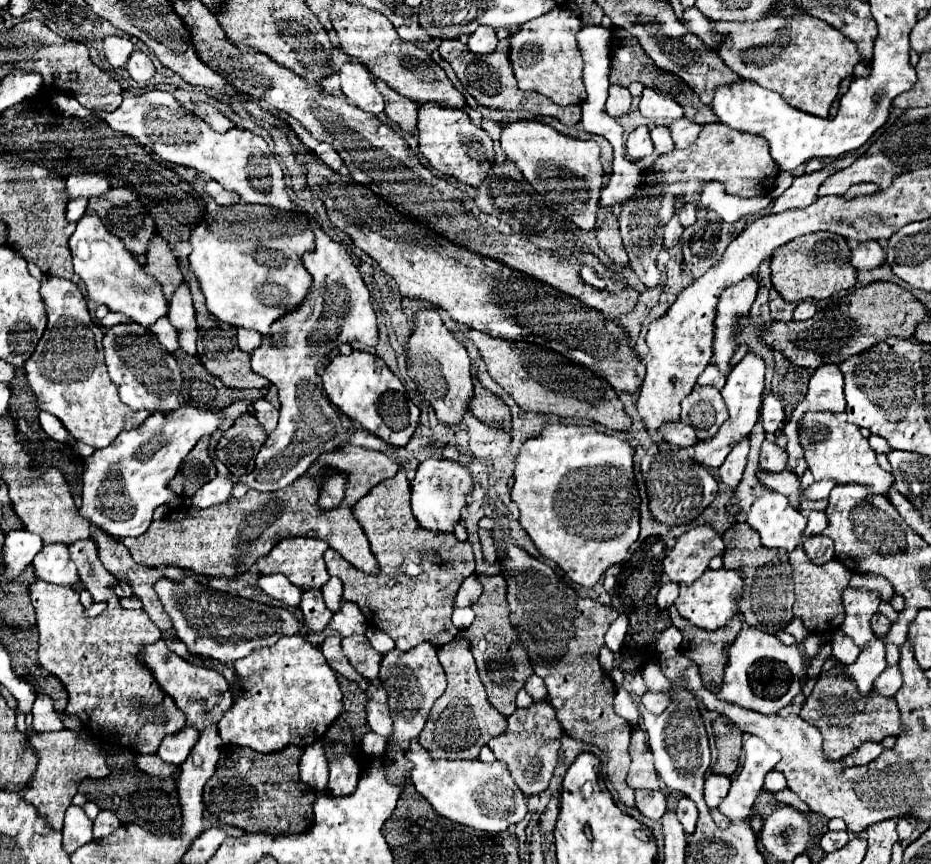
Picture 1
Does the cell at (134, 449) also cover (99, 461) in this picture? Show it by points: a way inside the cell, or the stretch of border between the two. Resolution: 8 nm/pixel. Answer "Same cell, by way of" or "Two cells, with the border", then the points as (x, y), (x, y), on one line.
Same cell, by way of (115, 455)

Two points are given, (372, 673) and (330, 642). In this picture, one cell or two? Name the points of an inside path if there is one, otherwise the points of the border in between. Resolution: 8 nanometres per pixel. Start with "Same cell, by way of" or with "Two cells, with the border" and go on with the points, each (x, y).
Two cells, with the border (342, 638), (343, 653), (349, 660), (349, 663), (355, 668), (355, 671), (360, 673), (361, 677)

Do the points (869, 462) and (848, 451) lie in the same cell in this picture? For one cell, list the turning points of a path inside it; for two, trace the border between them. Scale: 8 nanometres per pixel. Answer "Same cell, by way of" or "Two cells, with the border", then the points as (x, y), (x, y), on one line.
Same cell, by way of (858, 457)

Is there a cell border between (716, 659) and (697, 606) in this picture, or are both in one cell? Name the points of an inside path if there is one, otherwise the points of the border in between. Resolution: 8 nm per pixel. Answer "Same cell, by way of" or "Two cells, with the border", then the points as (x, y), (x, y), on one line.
Two cells, with the border (674, 606), (681, 614), (681, 617), (707, 631), (716, 631), (723, 628), (733, 617), (739, 615)

